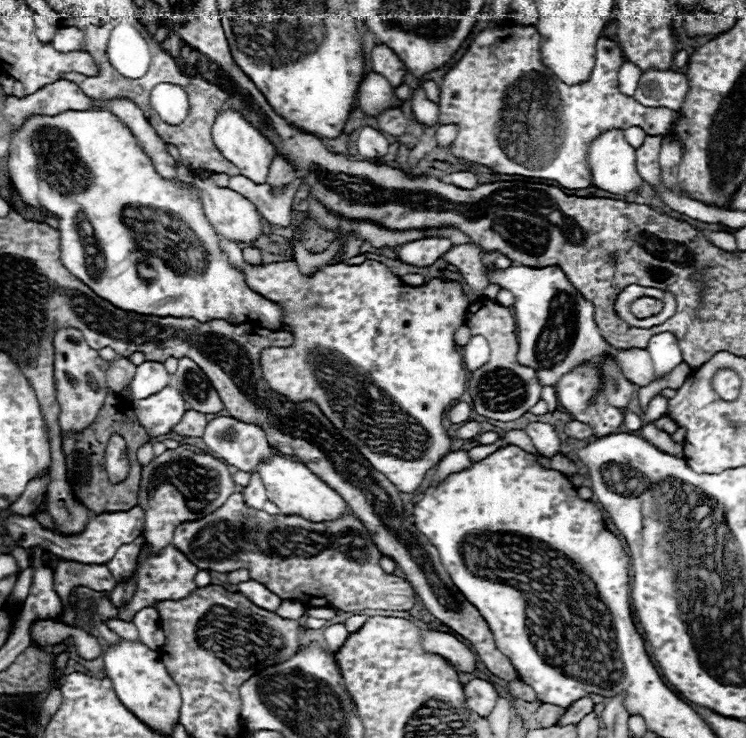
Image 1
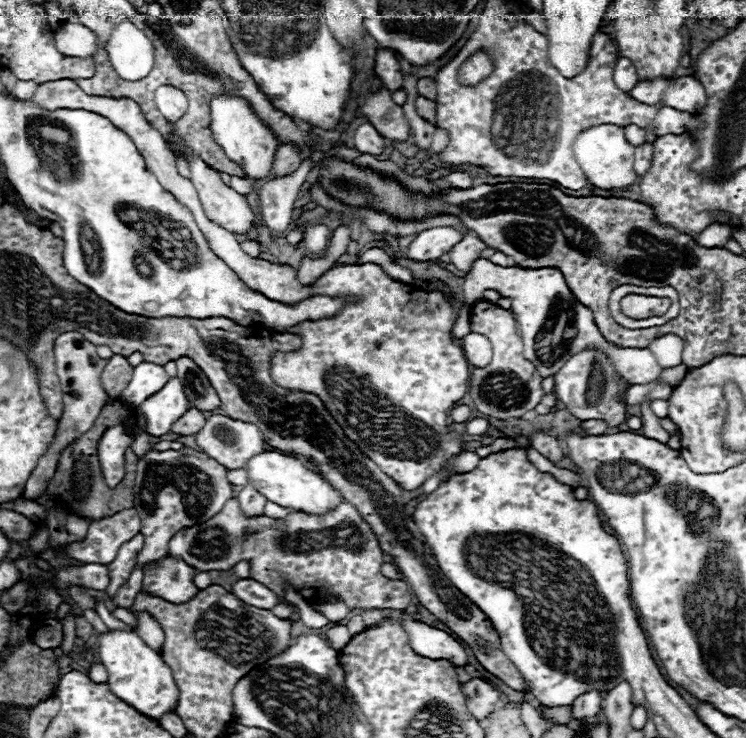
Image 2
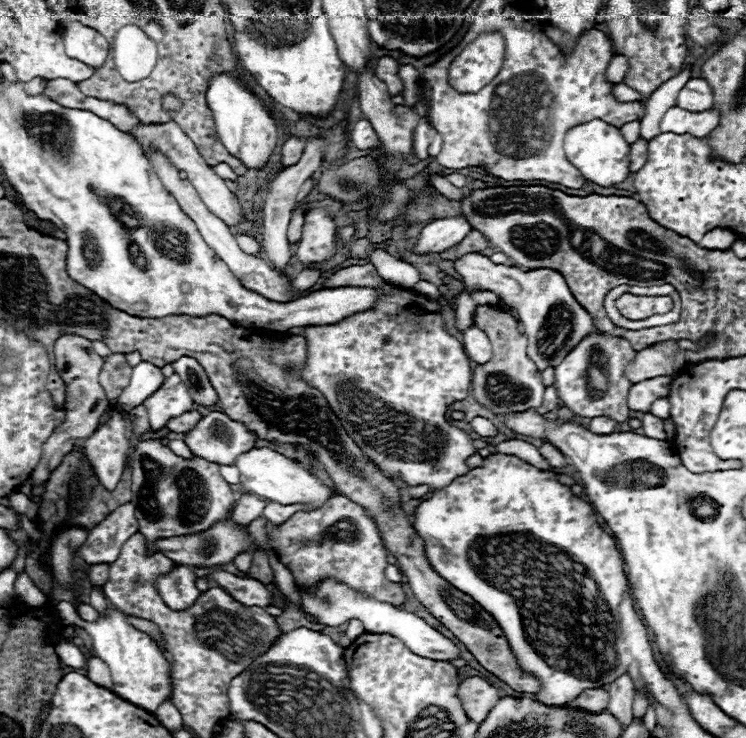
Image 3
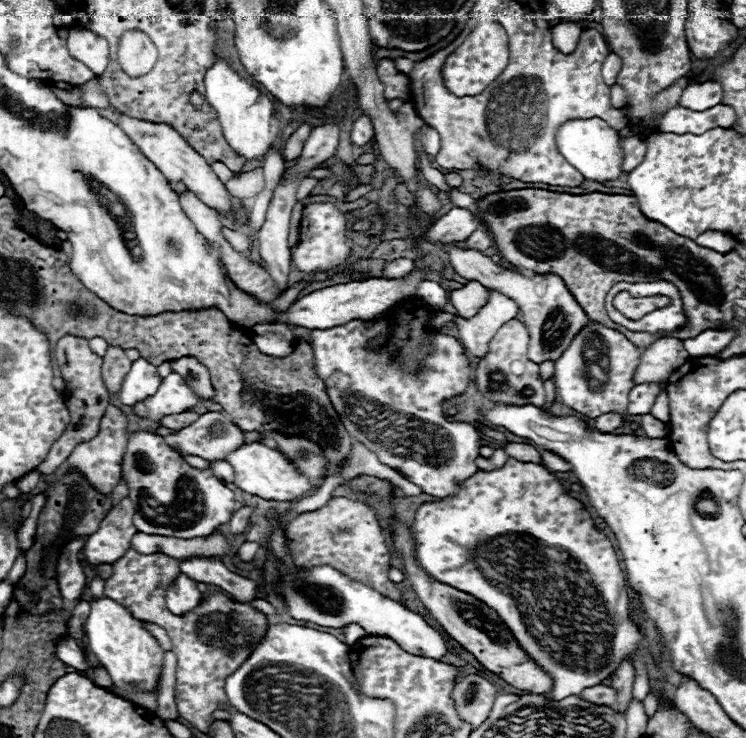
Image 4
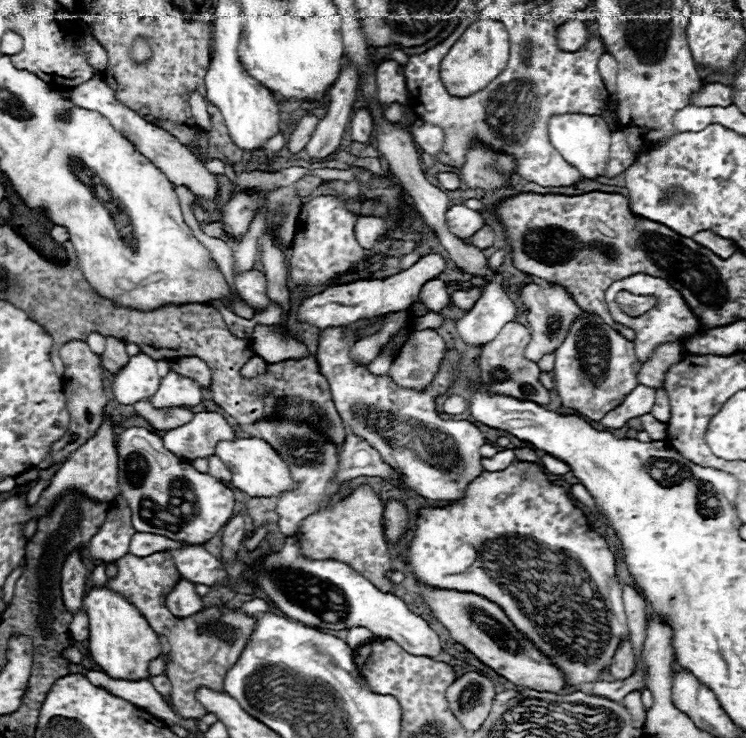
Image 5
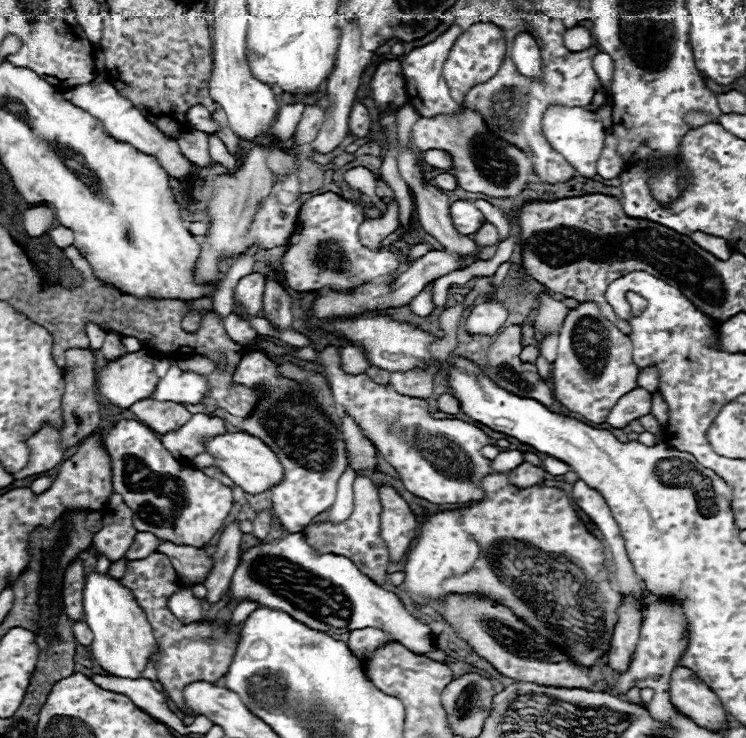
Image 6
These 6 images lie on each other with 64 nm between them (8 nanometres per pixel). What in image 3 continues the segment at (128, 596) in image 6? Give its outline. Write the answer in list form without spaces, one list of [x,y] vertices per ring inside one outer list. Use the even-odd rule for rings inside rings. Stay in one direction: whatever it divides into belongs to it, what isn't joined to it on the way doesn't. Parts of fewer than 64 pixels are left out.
[[[60,601],[56,605],[56,617],[61,625],[74,625],[84,628],[90,638],[92,638],[92,648],[96,656],[110,668],[112,674],[112,692],[126,702],[132,702],[134,706],[146,710],[146,712],[156,712],[158,704],[172,694],[172,684],[170,684],[170,670],[168,662],[162,656],[160,648],[154,644],[154,640],[136,630],[120,612],[118,608],[108,608],[106,614],[98,614],[96,622],[86,622],[82,620],[76,612],[73,604],[67,601]]]

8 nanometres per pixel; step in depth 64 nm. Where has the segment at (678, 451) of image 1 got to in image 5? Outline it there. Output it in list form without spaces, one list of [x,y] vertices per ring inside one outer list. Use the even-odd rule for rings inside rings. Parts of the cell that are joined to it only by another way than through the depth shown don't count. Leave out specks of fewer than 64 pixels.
[[[642,416],[642,426],[650,434],[652,440],[664,440],[666,438],[666,424],[660,424],[654,416]]]

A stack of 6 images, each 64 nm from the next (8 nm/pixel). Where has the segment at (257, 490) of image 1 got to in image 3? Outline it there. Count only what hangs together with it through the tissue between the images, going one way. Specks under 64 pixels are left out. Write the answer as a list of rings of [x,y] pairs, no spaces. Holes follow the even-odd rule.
[[[242,494],[242,498],[236,502],[232,520],[238,526],[248,526],[254,518],[258,518],[262,514],[264,506],[266,506],[264,500],[260,500],[258,496],[254,496],[254,494]]]

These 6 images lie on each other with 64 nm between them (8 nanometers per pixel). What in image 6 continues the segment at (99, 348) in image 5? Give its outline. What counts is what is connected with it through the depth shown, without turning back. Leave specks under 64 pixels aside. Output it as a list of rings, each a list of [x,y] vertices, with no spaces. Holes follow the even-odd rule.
[[[86,324],[86,334],[90,338],[90,348],[100,348],[102,342],[104,342],[104,336],[106,332],[102,328],[98,328],[98,324]]]

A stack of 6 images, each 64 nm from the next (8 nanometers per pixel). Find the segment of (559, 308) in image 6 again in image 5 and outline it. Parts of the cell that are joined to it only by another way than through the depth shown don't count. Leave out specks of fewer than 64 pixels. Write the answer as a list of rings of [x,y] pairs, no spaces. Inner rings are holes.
[[[528,284],[528,286],[522,288],[520,298],[528,306],[526,320],[530,324],[530,334],[532,334],[532,340],[526,346],[524,356],[532,362],[538,362],[546,352],[558,348],[558,344],[564,340],[564,336],[568,332],[568,326],[572,324],[572,320],[576,316],[582,314],[582,310],[560,286],[552,286],[552,284],[546,286],[546,288],[540,288],[540,284]]]

